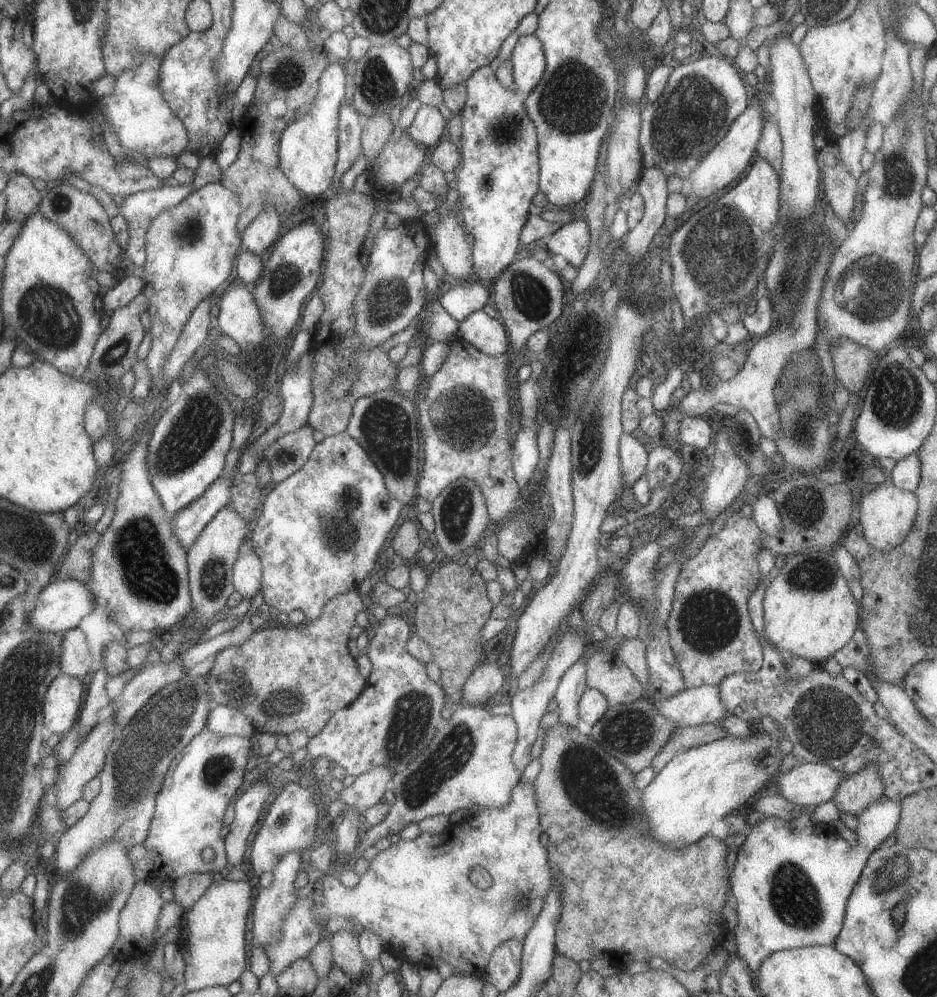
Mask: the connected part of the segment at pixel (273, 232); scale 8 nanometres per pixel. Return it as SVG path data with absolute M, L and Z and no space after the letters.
M267 207L243 233L243 246L247 251L258 255L263 254L271 246L275 246L281 232L283 232L283 226L281 226L277 208Z

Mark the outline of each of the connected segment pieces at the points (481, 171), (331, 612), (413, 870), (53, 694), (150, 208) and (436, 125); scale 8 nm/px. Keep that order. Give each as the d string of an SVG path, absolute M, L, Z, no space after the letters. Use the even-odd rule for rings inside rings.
M483 66L475 70L465 83L466 96L461 118L458 150L460 164L457 168L455 192L459 194L459 211L463 226L467 228L474 239L471 250L471 268L473 277L481 280L493 280L500 276L505 268L521 255L519 236L526 219L531 199L538 188L538 143L535 126L525 112L521 95L511 90L505 90L494 76L494 73Z
M351 590L327 602L322 618L301 625L272 623L268 629L255 631L240 645L227 647L215 654L212 667L207 672L213 704L227 705L243 712L253 723L257 734L269 732L279 737L298 730L305 732L309 739L319 736L339 710L354 705L366 690L368 679L361 674L351 653L349 636L353 626L357 625L357 616L367 610L366 604L359 590Z
M517 781L510 799L502 807L478 807L477 815L469 815L463 824L449 824L437 834L421 833L413 839L395 843L377 856L354 887L343 886L338 876L322 875L322 903L314 904L314 915L323 926L331 916L342 916L364 931L370 930L382 938L383 946L418 967L435 967L443 960L457 975L483 975L492 950L502 942L517 939L520 943L541 912L544 898L552 885L546 848L539 843L539 813L530 782ZM482 867L491 877L488 888L478 889L471 883L471 869Z
M62 673L51 683L46 694L46 728L57 735L71 730L84 705L85 688L81 678Z
M194 182L176 187L165 185L162 189L129 195L118 204L120 214L129 228L129 241L125 252L137 266L145 266L147 262L147 233L152 222L164 210L177 206L195 190Z
M421 103L415 112L415 118L405 132L414 142L419 142L419 145L427 148L437 146L445 126L446 122L435 106L426 106Z

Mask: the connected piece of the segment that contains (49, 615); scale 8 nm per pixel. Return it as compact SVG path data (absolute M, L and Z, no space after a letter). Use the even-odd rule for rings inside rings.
M55 578L38 598L37 606L32 613L32 625L40 631L66 633L71 629L76 629L85 616L93 614L95 607L96 598L86 582Z

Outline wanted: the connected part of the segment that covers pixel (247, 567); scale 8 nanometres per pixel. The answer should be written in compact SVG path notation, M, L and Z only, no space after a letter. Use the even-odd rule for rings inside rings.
M244 549L234 568L234 583L236 590L244 598L255 598L262 591L264 582L264 568L262 560L255 552L249 552Z

